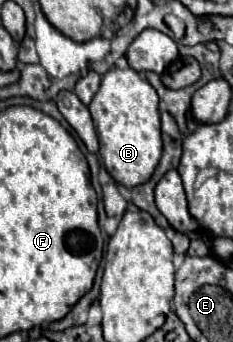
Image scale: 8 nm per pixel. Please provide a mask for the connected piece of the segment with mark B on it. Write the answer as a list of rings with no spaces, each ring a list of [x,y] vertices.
[[[111,67],[103,79],[101,87],[89,103],[89,111],[99,135],[99,157],[107,173],[125,187],[135,187],[145,183],[159,159],[161,159],[161,123],[159,123],[159,95],[131,67],[119,69]]]

